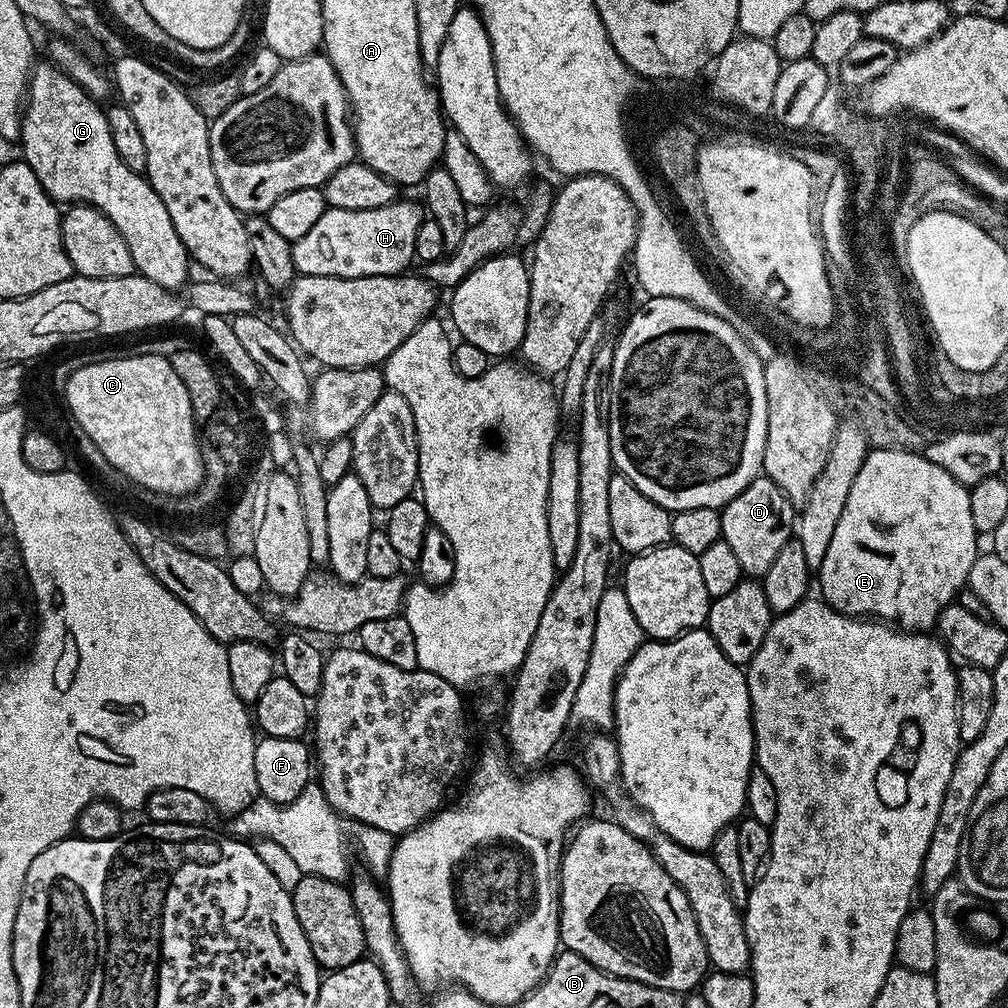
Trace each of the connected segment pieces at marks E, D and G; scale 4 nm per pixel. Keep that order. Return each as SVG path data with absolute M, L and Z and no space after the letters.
M872 448L862 462L862 470L858 470L858 478L854 478L854 486L850 486L850 498L846 498L846 510L842 510L842 518L838 518L838 527L834 529L834 538L830 538L830 546L826 549L826 558L822 558L818 579L820 579L821 592L819 595L824 603L847 616L875 618L901 630L927 633L935 629L936 620L942 614L944 607L953 603L967 585L970 566L974 566L978 555L976 549L978 533L974 526L974 518L970 518L968 494L969 489L965 485L959 484L954 477L946 474L946 470L942 470L942 466L930 462L920 452Z
M761 474L751 480L731 502L724 505L720 517L722 538L726 546L734 549L744 576L762 578L766 570L770 570L774 558L778 558L778 550L782 550L782 546L793 539L798 512L782 489L770 477Z
M52 62L47 63L37 63L28 82L18 141L18 147L24 151L21 152L23 160L28 163L30 170L34 170L34 174L38 174L38 182L42 182L46 194L53 200L64 206L91 204L93 208L106 214L106 218L114 222L122 238L126 238L126 246L130 246L130 258L134 258L137 273L166 289L183 289L190 257L182 238L178 238L178 230L174 230L174 222L170 222L170 214L166 214L166 206L162 206L162 198L158 198L156 191L141 173L130 170L130 166L126 166L126 162L118 158L114 138L110 138L107 111L63 68Z

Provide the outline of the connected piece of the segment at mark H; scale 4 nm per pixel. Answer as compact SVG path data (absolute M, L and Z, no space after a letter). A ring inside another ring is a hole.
M403 198L374 210L325 209L313 229L293 241L296 271L304 276L344 278L401 275L415 259L414 243L425 218L421 203Z

